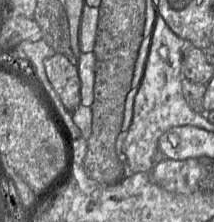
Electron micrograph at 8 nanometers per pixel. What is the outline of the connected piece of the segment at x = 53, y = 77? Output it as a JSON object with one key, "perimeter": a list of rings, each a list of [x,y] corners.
{"perimeter":[[[55,53],[45,59],[44,67],[50,83],[65,108],[69,112],[76,110],[81,102],[77,63],[71,63],[64,55]]]}

